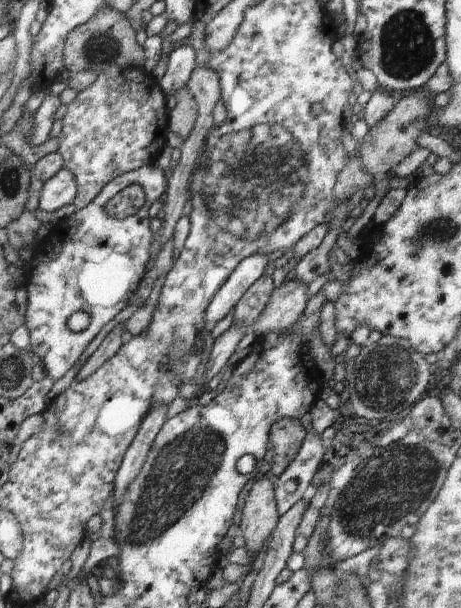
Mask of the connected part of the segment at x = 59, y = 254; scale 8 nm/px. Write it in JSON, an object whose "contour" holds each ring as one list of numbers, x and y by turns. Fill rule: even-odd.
{"contour":[[150,165,114,178,86,208,78,209,73,215,53,223,53,230,36,246,25,267,27,277,24,287,28,291,28,308,24,320,30,333,30,345,27,349,31,353,38,354,48,374,47,377,52,378,54,382,73,368,102,328,128,305,133,292,143,281,144,268,150,260,150,244,154,240,154,235,150,230,151,218,148,212,152,204,160,200,163,192,166,191,167,173,167,170],[132,184,138,184,144,190,146,201,143,201,142,206,137,208,136,213,124,220,117,220,117,216,110,218,104,211,107,202],[78,310,88,312,91,323,83,332,72,332,67,322,72,313]]}

